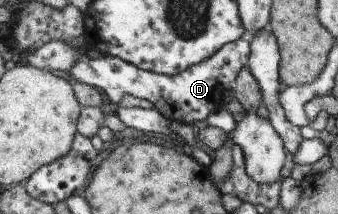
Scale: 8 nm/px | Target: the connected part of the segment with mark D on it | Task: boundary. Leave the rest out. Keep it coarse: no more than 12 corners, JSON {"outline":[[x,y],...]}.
{"outline":[[245,37],[176,75],[117,56],[84,55],[68,75],[151,102],[170,122],[196,123],[222,107],[246,66]]}

